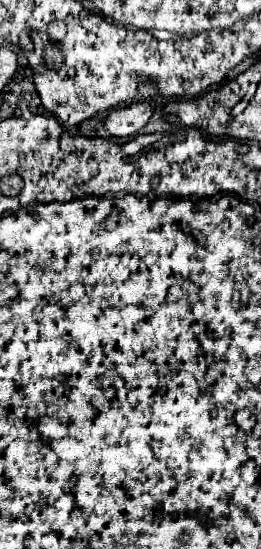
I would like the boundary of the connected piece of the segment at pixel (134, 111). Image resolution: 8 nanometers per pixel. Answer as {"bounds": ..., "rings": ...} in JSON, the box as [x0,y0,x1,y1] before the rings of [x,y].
{"bounds":[105,103,153,137],"rings":[[[133,103],[113,109],[105,119],[105,127],[113,137],[133,137],[145,127],[151,115],[153,107],[149,103]]]}

